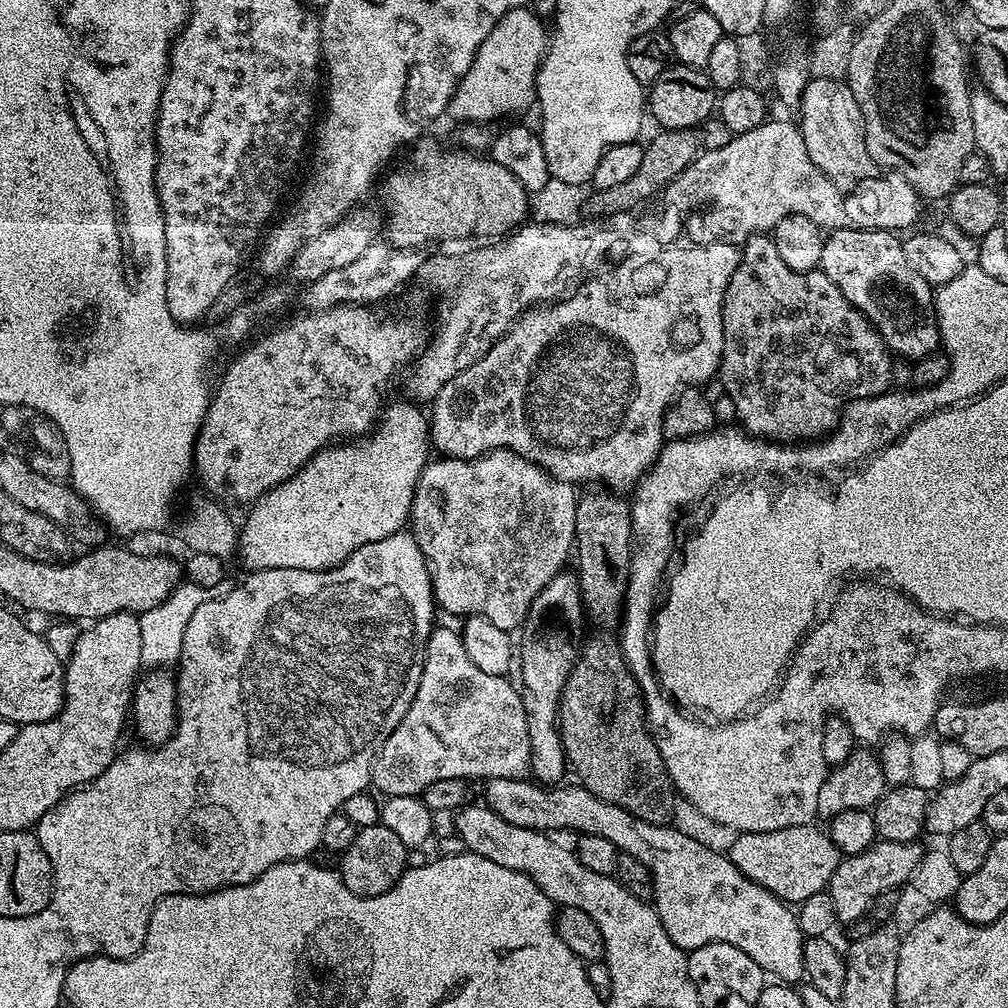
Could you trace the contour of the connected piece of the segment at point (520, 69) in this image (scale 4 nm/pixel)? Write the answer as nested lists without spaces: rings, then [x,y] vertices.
[[[531,7],[510,10],[486,34],[482,46],[478,46],[474,62],[458,82],[452,100],[446,109],[447,115],[460,120],[461,125],[491,125],[491,120],[500,120],[511,112],[533,107],[536,98],[536,71],[548,51],[549,33],[546,24],[532,13]]]

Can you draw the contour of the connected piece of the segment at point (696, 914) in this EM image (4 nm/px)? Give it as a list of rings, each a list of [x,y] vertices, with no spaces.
[[[494,778],[483,785],[483,803],[498,818],[506,818],[513,826],[522,826],[535,832],[556,834],[559,828],[573,828],[576,834],[601,836],[619,848],[625,856],[633,856],[642,862],[652,875],[652,896],[654,907],[666,934],[674,946],[683,948],[685,953],[690,953],[698,946],[710,942],[726,942],[730,946],[738,946],[742,954],[750,954],[754,962],[769,977],[783,982],[789,986],[805,979],[804,975],[804,932],[798,926],[796,913],[785,901],[779,900],[770,890],[758,886],[734,862],[722,852],[708,849],[694,838],[687,837],[678,829],[666,824],[651,824],[644,816],[636,816],[632,812],[622,810],[622,806],[614,806],[602,798],[598,798],[589,788],[572,782],[569,788],[552,786],[547,792],[547,787],[533,782],[531,779],[515,780],[514,778]]]

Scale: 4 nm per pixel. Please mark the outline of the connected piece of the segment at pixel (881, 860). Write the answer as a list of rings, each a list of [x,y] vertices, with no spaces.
[[[877,839],[862,854],[844,856],[840,861],[838,870],[830,878],[827,891],[834,898],[836,918],[841,925],[847,926],[856,920],[863,920],[869,915],[872,904],[879,895],[891,888],[899,889],[902,884],[907,885],[916,868],[925,859],[921,845],[917,841],[890,842]]]

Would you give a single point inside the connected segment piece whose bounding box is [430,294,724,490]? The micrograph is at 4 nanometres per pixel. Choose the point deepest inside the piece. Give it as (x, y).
(548, 390)

